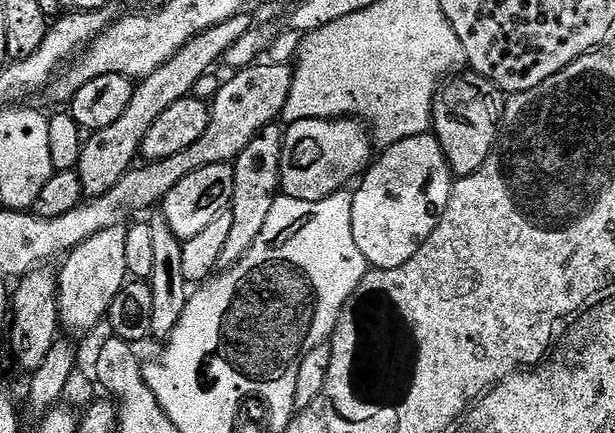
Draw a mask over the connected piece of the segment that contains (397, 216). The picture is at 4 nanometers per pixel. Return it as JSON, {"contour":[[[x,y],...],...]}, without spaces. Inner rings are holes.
{"contour":[[[435,134],[406,137],[406,141],[398,141],[392,147],[385,147],[379,152],[378,158],[359,180],[360,188],[355,188],[352,197],[354,245],[362,249],[362,257],[366,257],[369,268],[382,271],[398,269],[406,265],[406,261],[410,261],[414,253],[418,253],[430,233],[434,233],[438,221],[442,221],[442,213],[446,213],[453,182],[452,167],[448,164],[446,153]]]}

